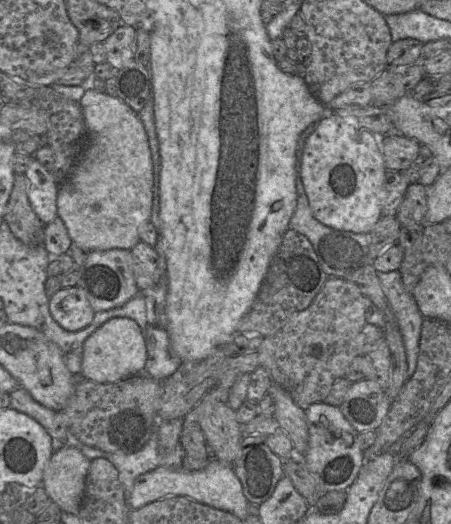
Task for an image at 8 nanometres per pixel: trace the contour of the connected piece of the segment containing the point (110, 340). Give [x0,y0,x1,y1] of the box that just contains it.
[81,317,147,383]

